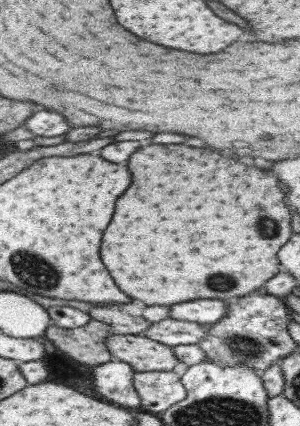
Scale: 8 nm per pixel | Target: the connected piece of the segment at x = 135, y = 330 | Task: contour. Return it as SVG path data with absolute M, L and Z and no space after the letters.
M96 306L96 308L90 308L88 314L90 314L92 320L106 323L109 326L109 332L112 334L140 335L151 323L140 316L126 314L124 310L120 310L120 306L106 306L106 308Z

